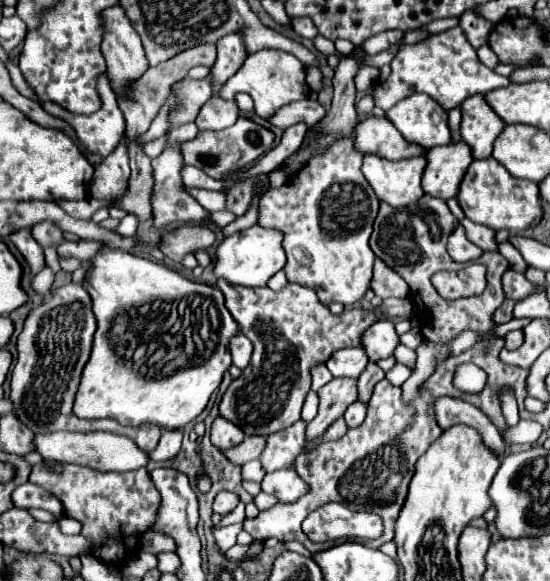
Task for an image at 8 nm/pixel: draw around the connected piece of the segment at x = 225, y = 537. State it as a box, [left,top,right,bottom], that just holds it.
[214,524,242,552]

